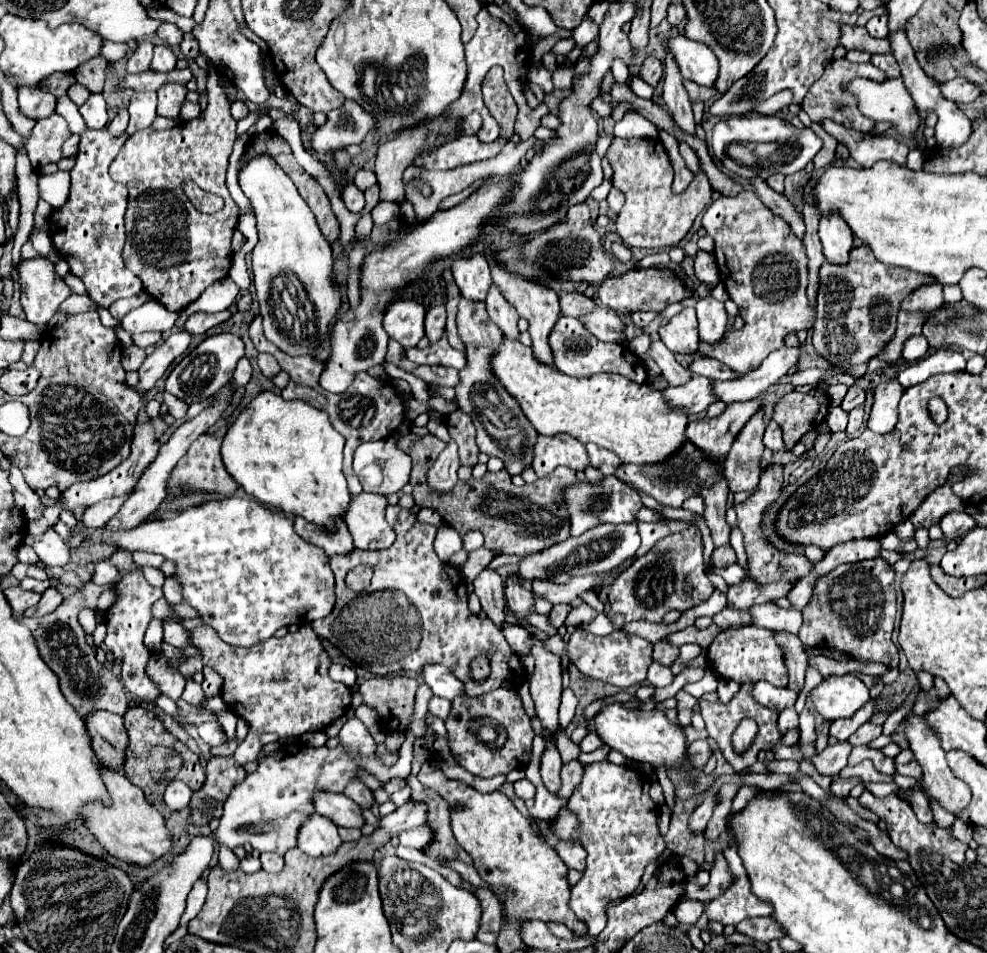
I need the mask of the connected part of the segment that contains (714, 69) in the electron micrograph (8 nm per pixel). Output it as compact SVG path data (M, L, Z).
M687 36L671 38L665 46L669 52L673 52L675 62L679 64L685 80L697 82L707 88L715 88L719 76L719 62L715 54L709 50L709 46L693 42Z

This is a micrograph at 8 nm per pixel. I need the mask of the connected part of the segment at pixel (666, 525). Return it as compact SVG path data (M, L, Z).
M663 520L663 522L639 522L639 534L641 534L641 546L635 554L633 560L637 560L639 556L647 554L653 544L663 538L665 534L669 532L675 532L675 530L685 530L689 526L689 522L679 522L679 520Z

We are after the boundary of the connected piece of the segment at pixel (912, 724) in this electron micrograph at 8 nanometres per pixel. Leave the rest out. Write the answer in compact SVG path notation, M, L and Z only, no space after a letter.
M907 716L907 724L905 724L905 736L909 740L909 748L913 750L917 762L923 768L923 786L925 790L949 812L957 814L959 810L963 810L963 806L967 806L969 798L971 798L971 790L967 790L967 786L963 786L963 782L959 782L951 770L947 770L947 760L945 760L945 752L939 744L939 734L925 722L923 716Z

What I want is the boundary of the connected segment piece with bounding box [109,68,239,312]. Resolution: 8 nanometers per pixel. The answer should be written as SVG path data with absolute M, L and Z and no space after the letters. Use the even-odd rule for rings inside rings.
M215 68L207 70L207 96L209 96L207 110L197 120L183 122L181 126L175 126L171 130L145 128L139 134L133 134L109 168L111 178L129 188L129 206L125 214L127 242L123 248L123 260L127 262L127 268L141 278L143 290L171 312L181 312L183 308L187 308L205 292L205 288L209 288L217 280L223 280L231 268L231 256L233 256L231 236L237 226L239 206L233 202L225 186L225 170L233 142L237 138L235 134L237 122L229 114L231 102L227 100L221 88L221 76L217 74ZM185 180L193 180L203 190L221 194L221 198L225 200L223 210L215 214L199 212L187 200L181 188Z

